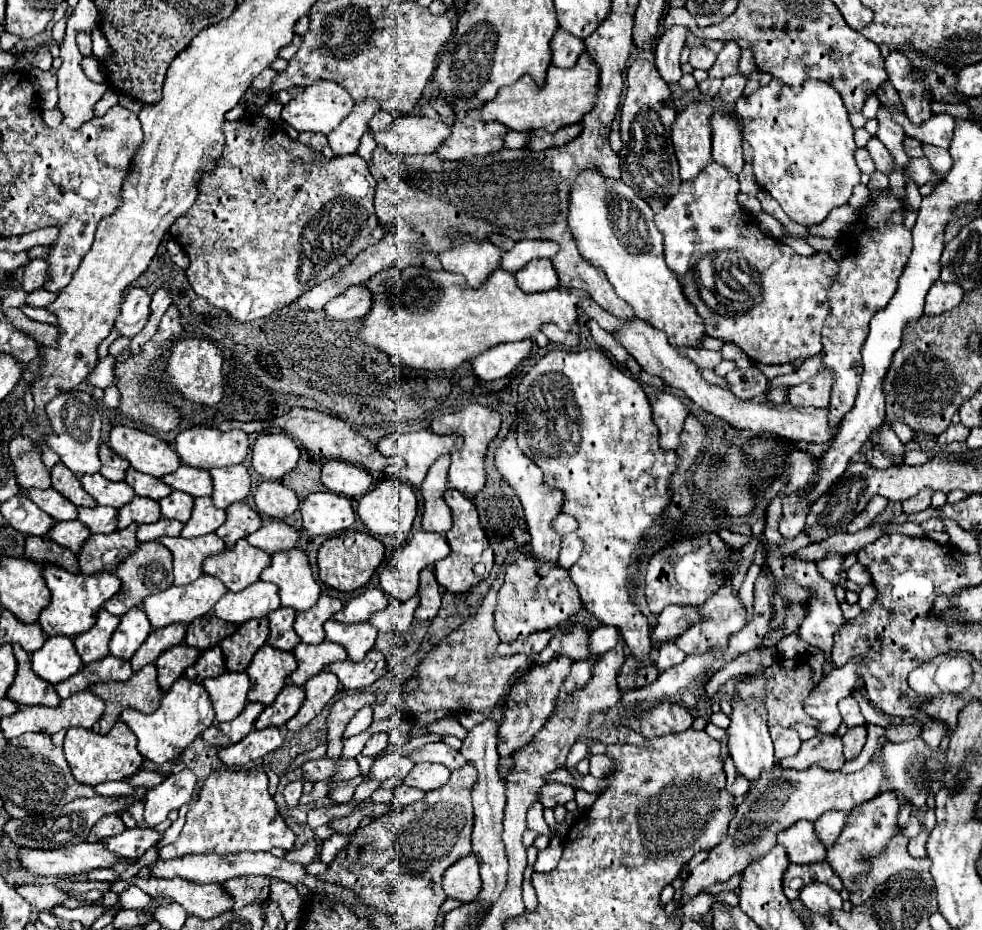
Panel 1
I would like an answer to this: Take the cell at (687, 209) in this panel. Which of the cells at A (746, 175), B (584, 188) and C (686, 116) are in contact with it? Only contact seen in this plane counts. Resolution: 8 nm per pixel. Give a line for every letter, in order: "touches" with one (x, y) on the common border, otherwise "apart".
A: touches (739, 183)
B: touches (677, 275)
C: touches (698, 173)

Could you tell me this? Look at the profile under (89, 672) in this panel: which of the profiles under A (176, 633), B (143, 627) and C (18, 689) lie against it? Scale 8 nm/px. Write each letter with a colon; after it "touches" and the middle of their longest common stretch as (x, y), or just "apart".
A: touches (131, 666)
B: touches (118, 657)
C: touches (57, 692)

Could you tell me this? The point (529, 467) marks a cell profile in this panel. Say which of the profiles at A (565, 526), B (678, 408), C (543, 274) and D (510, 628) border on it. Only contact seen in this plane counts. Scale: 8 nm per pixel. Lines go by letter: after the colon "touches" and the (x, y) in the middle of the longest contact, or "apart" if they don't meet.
A: touches (554, 526)
B: apart
C: apart
D: touches (541, 558)

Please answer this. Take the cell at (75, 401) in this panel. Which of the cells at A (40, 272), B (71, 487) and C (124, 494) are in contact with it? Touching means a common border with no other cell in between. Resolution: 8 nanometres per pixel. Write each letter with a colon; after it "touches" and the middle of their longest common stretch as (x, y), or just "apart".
A: apart
B: touches (70, 468)
C: touches (88, 473)

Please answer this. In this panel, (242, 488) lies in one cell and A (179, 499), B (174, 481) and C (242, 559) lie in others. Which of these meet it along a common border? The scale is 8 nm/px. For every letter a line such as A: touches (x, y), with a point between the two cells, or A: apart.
A: apart
B: touches (212, 482)
C: apart

